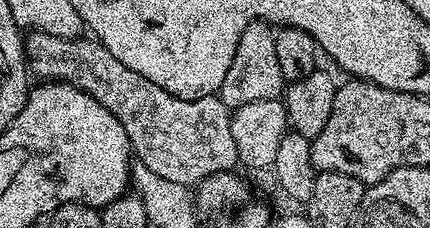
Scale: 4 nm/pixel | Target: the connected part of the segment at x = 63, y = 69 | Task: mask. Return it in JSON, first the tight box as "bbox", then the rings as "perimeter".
{"bbox":[24,32,238,186],"perimeter":[[[30,32],[24,40],[24,51],[28,61],[28,68],[46,82],[65,82],[84,90],[96,102],[103,104],[124,126],[124,134],[130,139],[130,151],[148,170],[160,174],[160,178],[168,178],[168,182],[180,182],[187,186],[196,186],[201,180],[212,174],[229,172],[238,164],[236,142],[232,138],[231,109],[224,106],[217,95],[185,100],[168,94],[156,82],[148,82],[136,70],[128,70],[120,58],[112,58],[110,51],[93,38],[78,38],[65,40],[52,34]]]}

